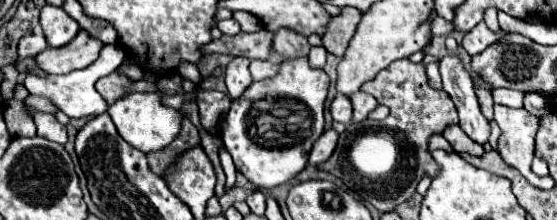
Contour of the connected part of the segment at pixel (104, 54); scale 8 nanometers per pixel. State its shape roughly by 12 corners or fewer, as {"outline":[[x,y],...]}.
{"outline":[[118,44],[88,68],[64,76],[26,76],[68,118],[100,116],[108,102],[94,88],[124,62]]}

